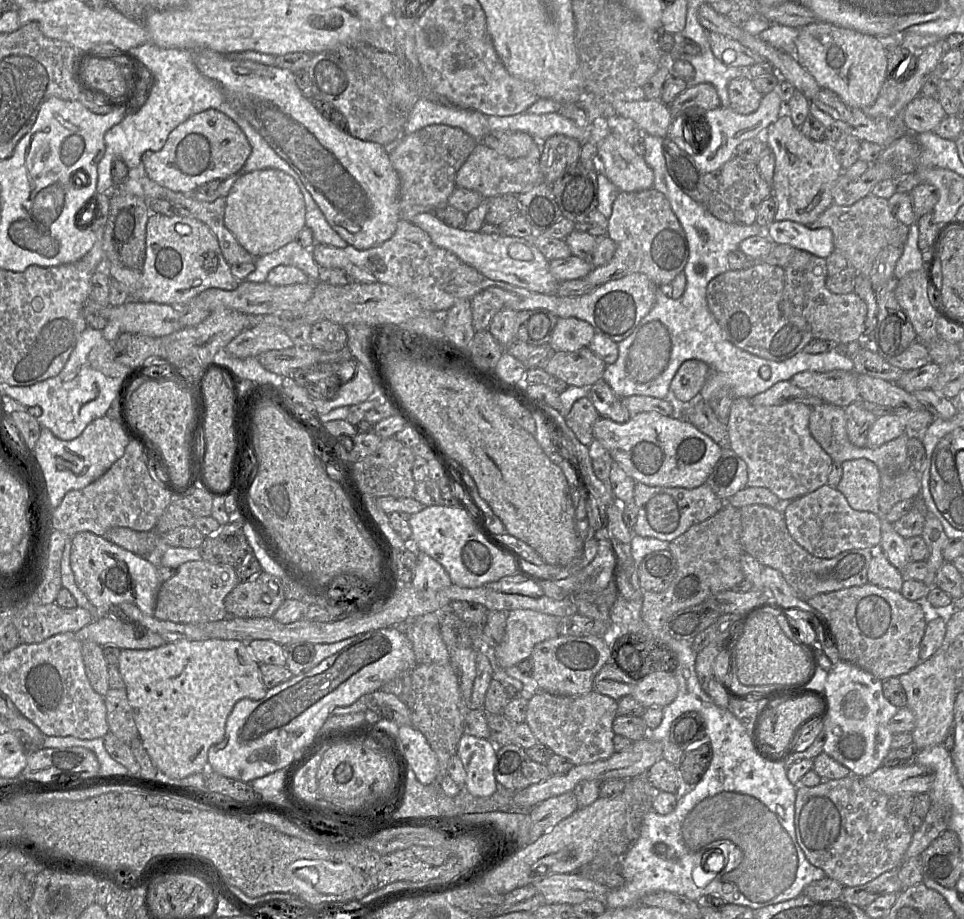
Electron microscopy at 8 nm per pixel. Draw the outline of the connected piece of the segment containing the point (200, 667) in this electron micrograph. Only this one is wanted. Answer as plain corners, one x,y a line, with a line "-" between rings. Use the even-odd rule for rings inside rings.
234,639
177,640
152,649
122,649
118,659
118,670
125,682
128,701
144,748
164,776
173,779
182,779
196,772
207,770
208,750
212,745
223,741
226,721
234,705
243,698
260,700
265,697
268,690
262,680
260,663
250,653
248,644

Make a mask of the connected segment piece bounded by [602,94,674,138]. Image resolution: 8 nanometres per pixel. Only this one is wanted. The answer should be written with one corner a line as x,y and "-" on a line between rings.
604,95
603,100
609,102
616,113
634,120
643,132
665,138
674,118
669,105
660,99
643,99
639,101
623,101
614,95

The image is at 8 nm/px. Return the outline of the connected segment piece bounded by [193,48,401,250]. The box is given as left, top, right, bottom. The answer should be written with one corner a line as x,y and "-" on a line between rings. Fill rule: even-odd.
207,48
193,51
193,55
199,71
220,84
233,109
298,174
329,225
348,245
366,250
381,245
393,236
401,218
399,177
384,146
356,138
347,129
341,129
326,119
312,101
303,96
295,74
288,69
250,60
236,60

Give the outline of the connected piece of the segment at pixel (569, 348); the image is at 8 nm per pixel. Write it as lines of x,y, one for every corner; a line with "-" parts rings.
558,318
550,345
555,352
574,352
588,347
595,334
594,328
584,320

